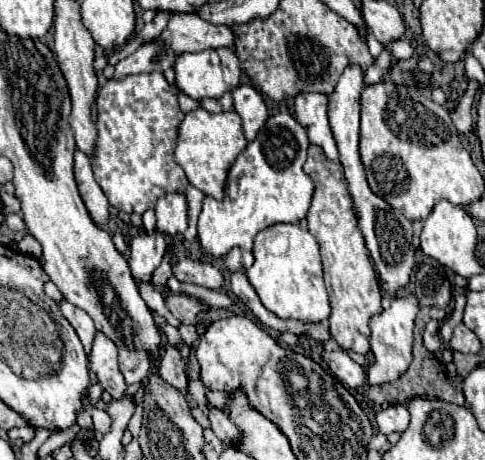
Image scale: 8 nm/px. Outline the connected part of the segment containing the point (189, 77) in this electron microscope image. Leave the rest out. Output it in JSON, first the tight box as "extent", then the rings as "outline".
{"extent":[175,48,241,100],"outline":[[[217,48],[217,50],[201,50],[201,52],[185,52],[177,56],[175,62],[175,84],[181,92],[191,96],[193,100],[201,98],[221,98],[225,92],[239,86],[241,80],[241,64],[233,48]]]}

